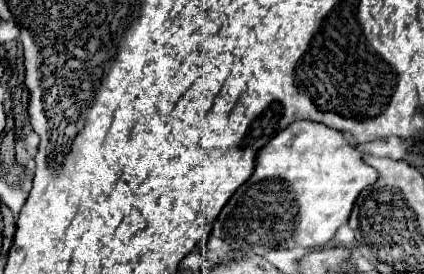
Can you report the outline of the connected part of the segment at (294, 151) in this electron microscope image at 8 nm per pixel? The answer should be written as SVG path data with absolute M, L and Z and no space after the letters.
M293 121L257 153L253 175L221 209L211 233L225 239L231 247L253 249L257 255L271 249L323 247L335 237L337 229L349 221L359 191L369 187L373 181L377 181L377 171L363 163L363 153L355 145L347 143L343 131L325 127L323 123Z

